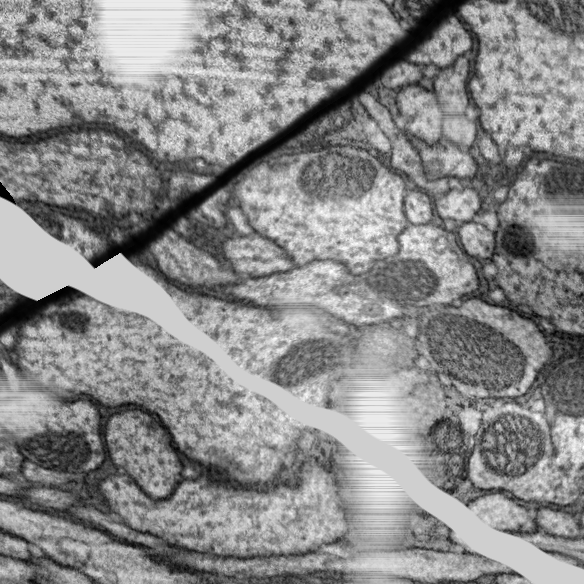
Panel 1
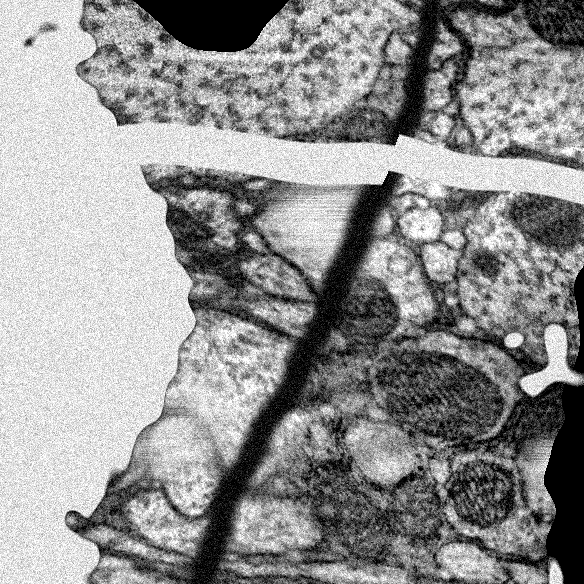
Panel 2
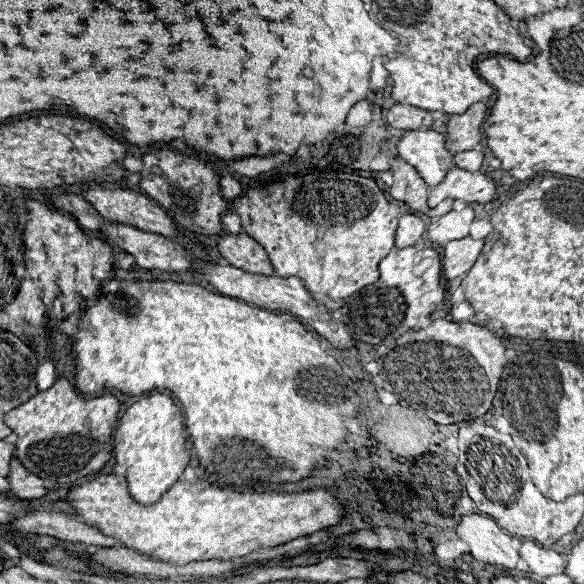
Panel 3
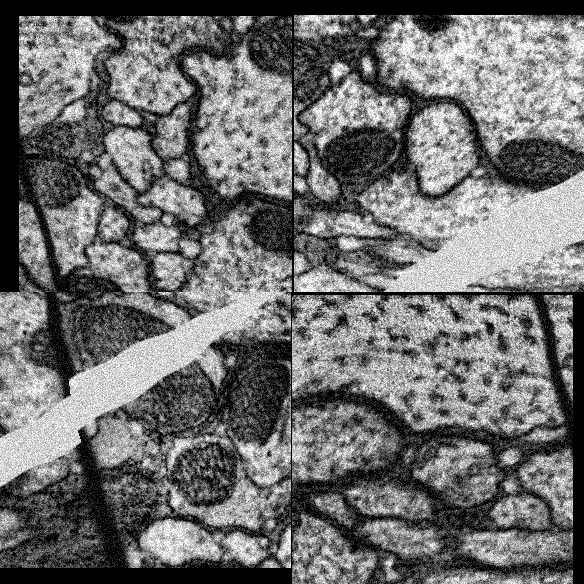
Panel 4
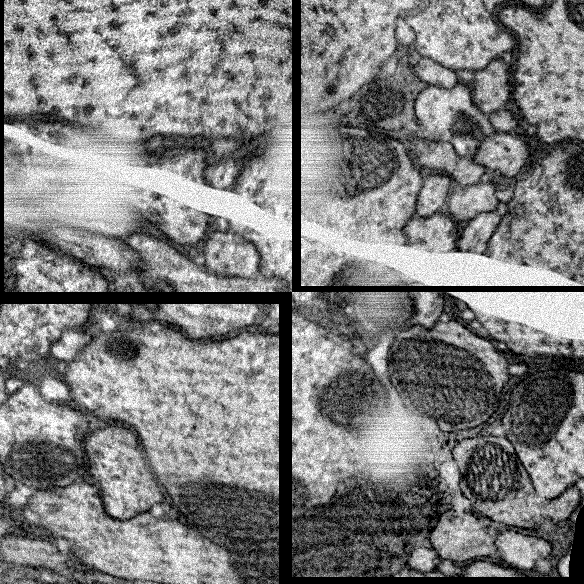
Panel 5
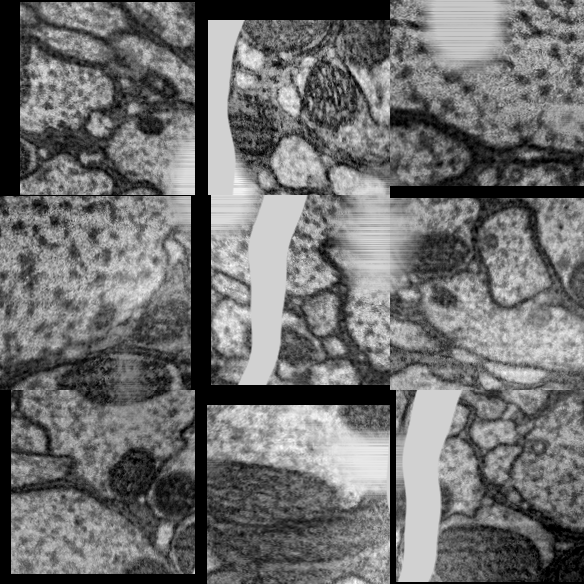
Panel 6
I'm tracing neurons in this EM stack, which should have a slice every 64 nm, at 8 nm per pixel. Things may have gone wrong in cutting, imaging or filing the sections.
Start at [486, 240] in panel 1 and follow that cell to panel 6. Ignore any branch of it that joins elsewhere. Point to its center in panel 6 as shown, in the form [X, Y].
[496, 466]

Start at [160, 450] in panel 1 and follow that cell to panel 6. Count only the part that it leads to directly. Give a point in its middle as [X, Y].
[516, 271]

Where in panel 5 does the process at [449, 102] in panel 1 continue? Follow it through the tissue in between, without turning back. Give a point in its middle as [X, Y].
[492, 88]

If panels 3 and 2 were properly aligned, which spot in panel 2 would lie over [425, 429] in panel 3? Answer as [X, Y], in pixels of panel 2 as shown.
[411, 453]

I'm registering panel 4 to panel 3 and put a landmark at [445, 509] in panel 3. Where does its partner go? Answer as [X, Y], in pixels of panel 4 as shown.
[130, 523]

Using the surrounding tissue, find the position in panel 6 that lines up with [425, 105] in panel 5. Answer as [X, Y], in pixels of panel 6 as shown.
[221, 318]

